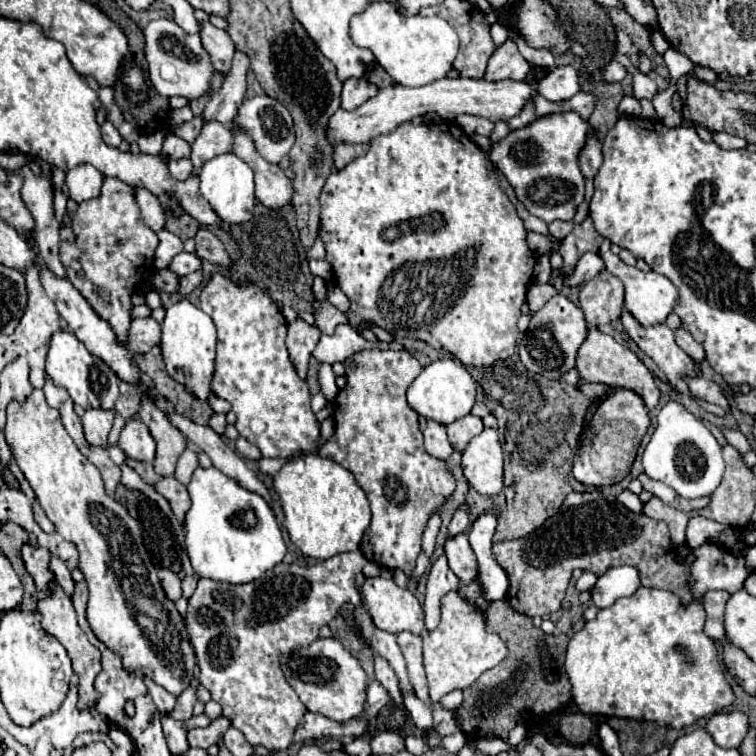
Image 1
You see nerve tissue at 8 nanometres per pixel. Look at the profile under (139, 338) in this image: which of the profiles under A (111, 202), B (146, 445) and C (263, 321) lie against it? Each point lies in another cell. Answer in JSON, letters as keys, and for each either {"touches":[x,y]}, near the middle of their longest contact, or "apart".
{"A":{"touches":[127,330]},"B":"apart","C":"apart"}

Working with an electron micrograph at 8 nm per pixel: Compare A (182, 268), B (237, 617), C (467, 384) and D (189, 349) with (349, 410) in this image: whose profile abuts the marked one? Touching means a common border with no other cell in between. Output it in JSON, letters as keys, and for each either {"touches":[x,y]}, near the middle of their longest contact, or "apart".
{"A":"apart","B":{"touches":[363,554]},"C":{"touches":[407,390]},"D":"apart"}

